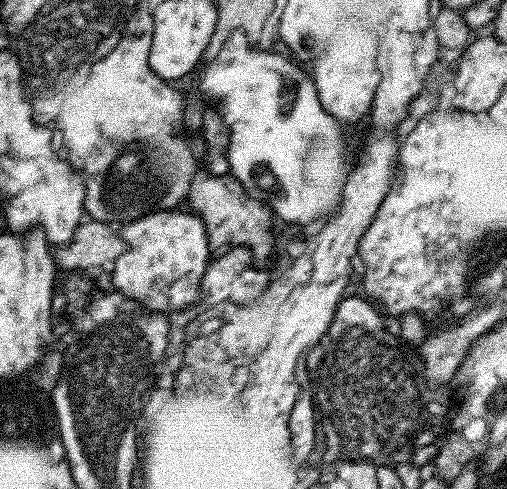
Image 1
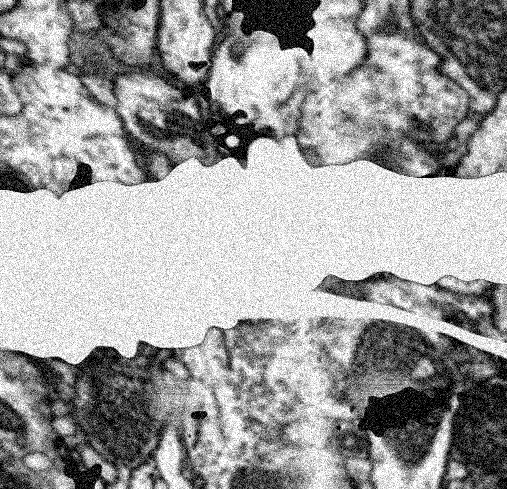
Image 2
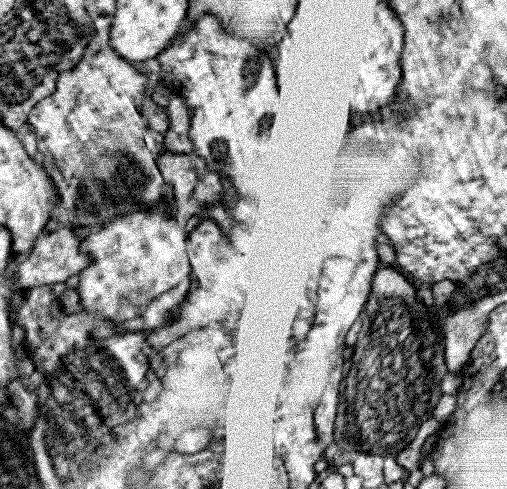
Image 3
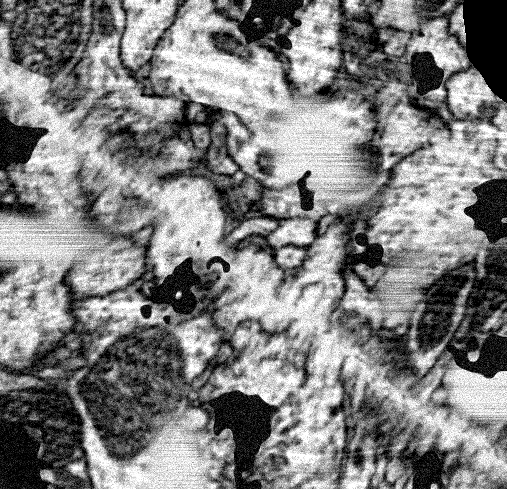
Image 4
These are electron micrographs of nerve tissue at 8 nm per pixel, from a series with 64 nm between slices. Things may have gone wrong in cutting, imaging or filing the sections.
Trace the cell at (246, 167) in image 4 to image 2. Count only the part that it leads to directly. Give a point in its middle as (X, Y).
(251, 104)

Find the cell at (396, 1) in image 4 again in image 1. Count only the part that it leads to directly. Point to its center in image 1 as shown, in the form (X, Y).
(452, 32)

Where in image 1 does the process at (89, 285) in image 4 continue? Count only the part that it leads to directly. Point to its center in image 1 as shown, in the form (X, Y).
(93, 245)

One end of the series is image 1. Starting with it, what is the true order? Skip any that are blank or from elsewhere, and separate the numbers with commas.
1, 3, 2, 4

